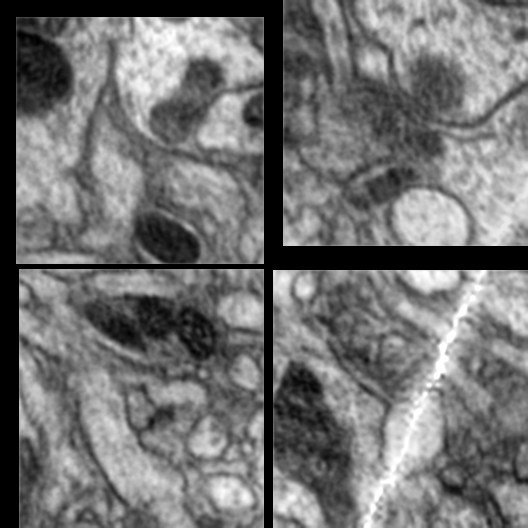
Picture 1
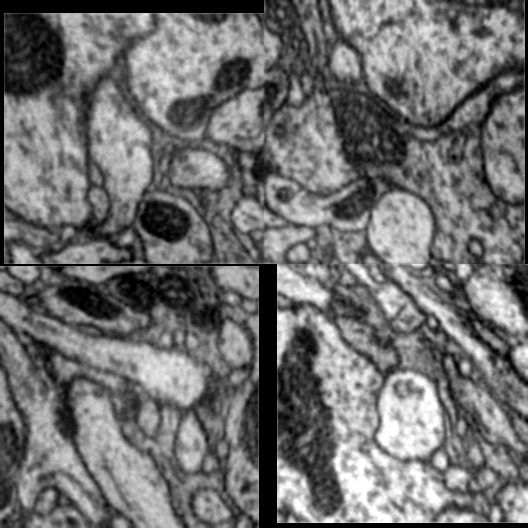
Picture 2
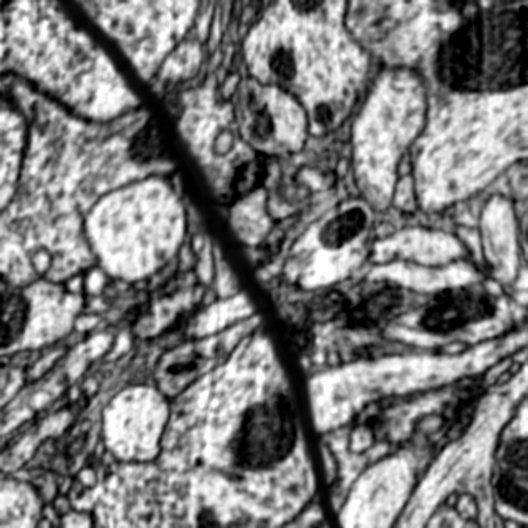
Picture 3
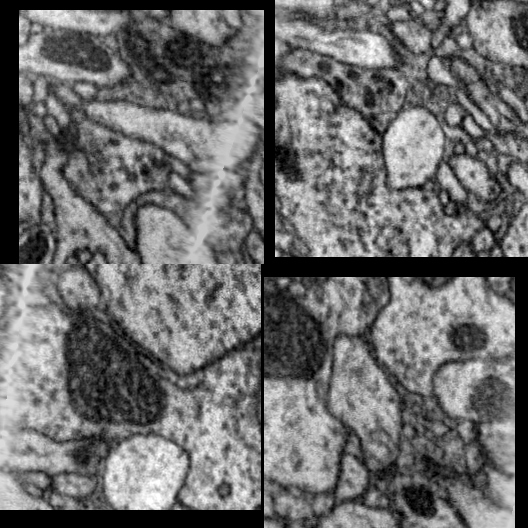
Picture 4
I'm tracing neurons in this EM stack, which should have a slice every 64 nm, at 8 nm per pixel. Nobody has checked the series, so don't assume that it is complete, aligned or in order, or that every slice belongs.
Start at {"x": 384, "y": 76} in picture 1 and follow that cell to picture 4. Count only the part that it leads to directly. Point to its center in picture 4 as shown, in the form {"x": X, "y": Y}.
{"x": 77, "y": 287}

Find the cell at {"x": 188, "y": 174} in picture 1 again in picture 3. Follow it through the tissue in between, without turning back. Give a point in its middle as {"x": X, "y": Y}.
{"x": 309, "y": 178}

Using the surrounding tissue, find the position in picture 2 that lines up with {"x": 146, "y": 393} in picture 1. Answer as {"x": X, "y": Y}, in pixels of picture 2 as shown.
{"x": 133, "y": 371}

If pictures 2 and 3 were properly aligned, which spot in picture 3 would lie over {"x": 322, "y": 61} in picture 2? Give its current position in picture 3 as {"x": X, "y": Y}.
{"x": 205, "y": 65}

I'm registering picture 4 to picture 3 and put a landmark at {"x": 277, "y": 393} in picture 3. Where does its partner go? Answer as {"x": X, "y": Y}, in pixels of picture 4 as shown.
{"x": 281, "y": 125}

